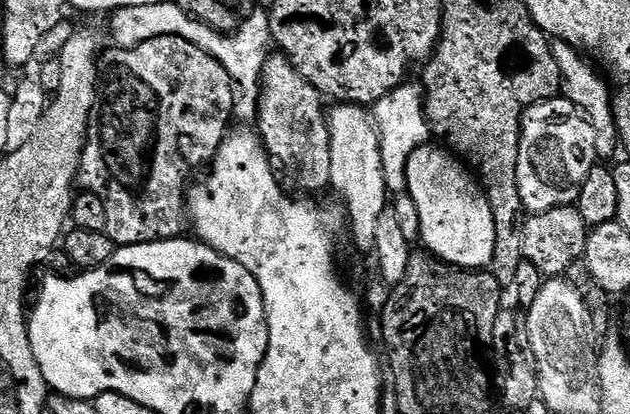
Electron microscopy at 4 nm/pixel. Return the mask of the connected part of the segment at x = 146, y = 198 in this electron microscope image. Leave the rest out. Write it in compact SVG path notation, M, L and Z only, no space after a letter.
M155 36L155 40L147 40L135 48L109 48L99 58L99 93L97 105L89 117L89 135L85 138L85 150L81 154L81 169L79 171L79 186L81 190L90 190L103 200L107 208L107 228L105 234L113 242L114 247L138 246L148 242L166 242L168 238L182 237L187 226L187 191L191 185L193 173L202 166L208 167L221 146L221 141L234 121L233 99L235 87L229 78L229 73L219 64L215 56L203 52L195 44L183 40L179 36Z

